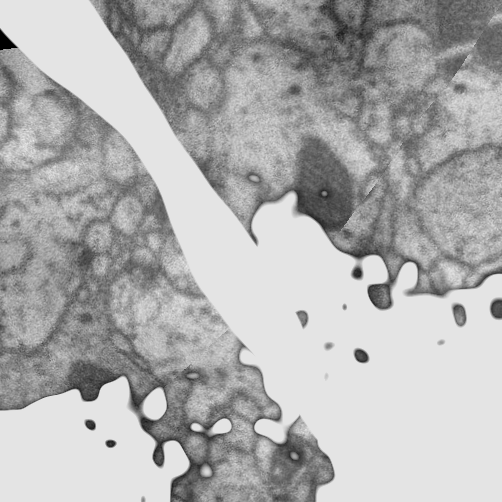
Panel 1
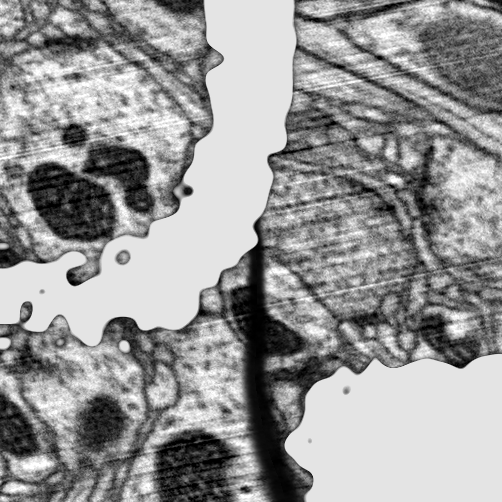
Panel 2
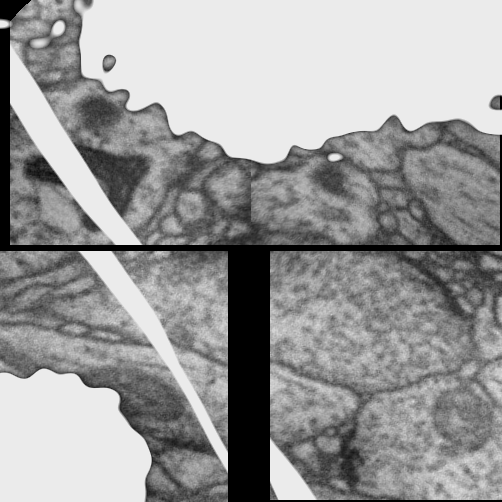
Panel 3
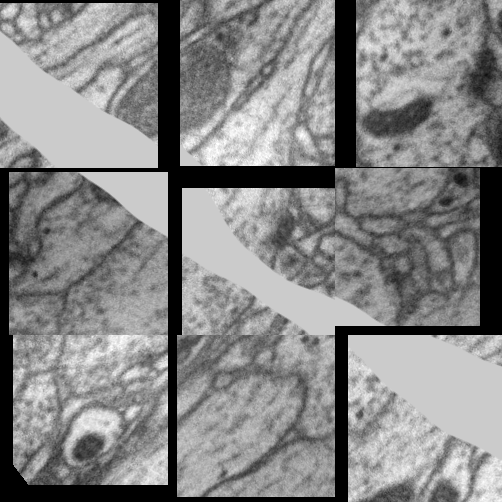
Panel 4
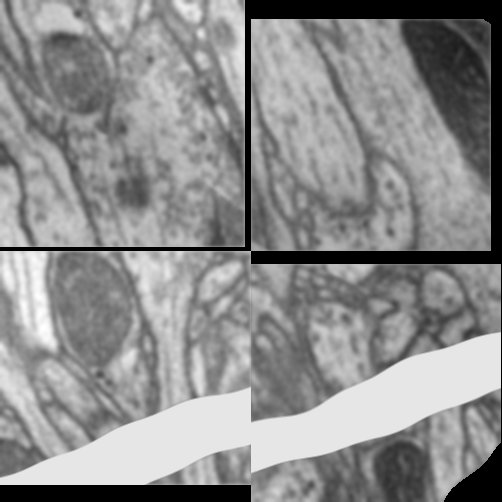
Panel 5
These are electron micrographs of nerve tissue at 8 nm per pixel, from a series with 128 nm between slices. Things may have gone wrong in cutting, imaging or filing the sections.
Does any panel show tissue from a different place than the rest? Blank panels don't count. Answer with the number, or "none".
1

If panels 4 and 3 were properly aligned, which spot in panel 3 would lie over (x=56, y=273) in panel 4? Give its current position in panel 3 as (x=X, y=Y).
(x=354, y=411)

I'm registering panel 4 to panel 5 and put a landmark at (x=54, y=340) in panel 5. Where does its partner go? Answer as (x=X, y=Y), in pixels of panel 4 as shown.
(x=139, y=56)

